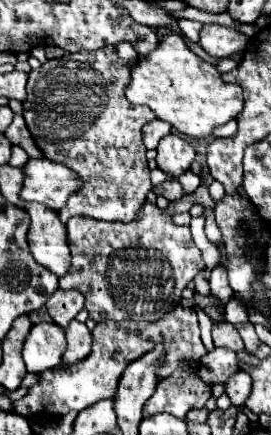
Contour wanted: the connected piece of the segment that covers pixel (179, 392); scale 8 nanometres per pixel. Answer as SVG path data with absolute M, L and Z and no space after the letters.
M198 369L176 371L178 377L166 377L156 385L154 395L144 405L144 417L156 413L170 413L184 419L190 409L200 409L208 401L210 385L198 379Z

